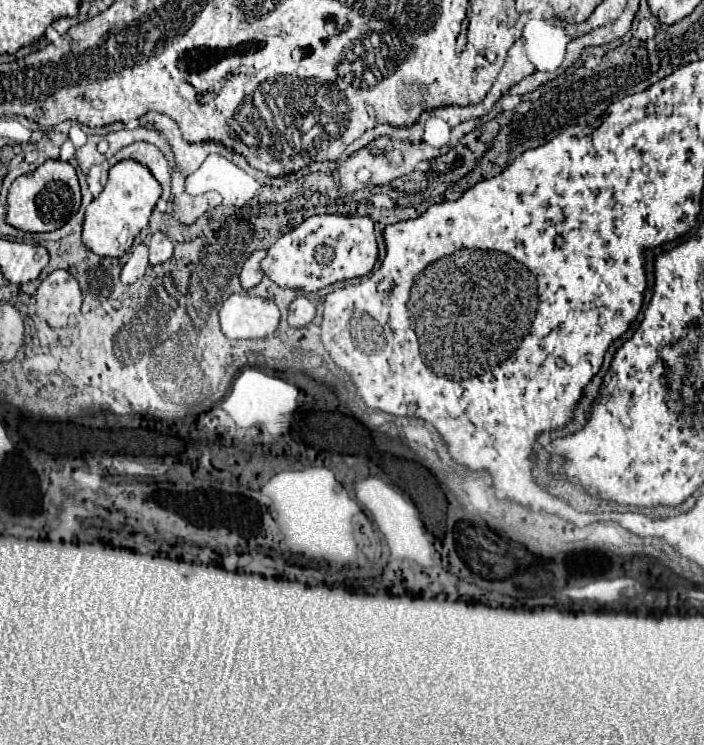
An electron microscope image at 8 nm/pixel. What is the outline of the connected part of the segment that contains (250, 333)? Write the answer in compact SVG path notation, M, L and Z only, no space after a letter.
M235 293L223 303L219 319L229 339L259 339L277 329L279 309L271 299Z

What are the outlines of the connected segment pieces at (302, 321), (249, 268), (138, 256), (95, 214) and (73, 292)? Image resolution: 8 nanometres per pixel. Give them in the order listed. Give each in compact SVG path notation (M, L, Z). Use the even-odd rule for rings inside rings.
M295 297L293 303L289 305L289 325L295 329L301 329L305 325L309 325L315 317L315 305L307 299L307 297Z
M259 249L259 251L255 251L255 253L245 261L243 271L241 271L241 275L239 275L241 285L243 285L243 289L245 289L245 291L249 291L251 287L255 287L255 285L263 279L261 261L263 261L263 257L265 257L265 255L267 255L267 251L265 251L265 249Z
M139 243L135 245L129 261L121 269L121 281L135 283L145 273L147 267L149 267L149 247L145 243Z
M119 161L109 169L109 181L101 195L91 201L83 221L83 243L101 257L123 257L133 239L143 227L147 227L153 207L161 197L161 185L153 173L139 161Z
M57 269L47 279L43 279L39 289L37 289L35 299L37 299L37 303L35 303L37 305L37 317L43 317L51 327L65 327L71 315L79 315L81 303L83 303L81 287L79 287L77 279L67 269Z

